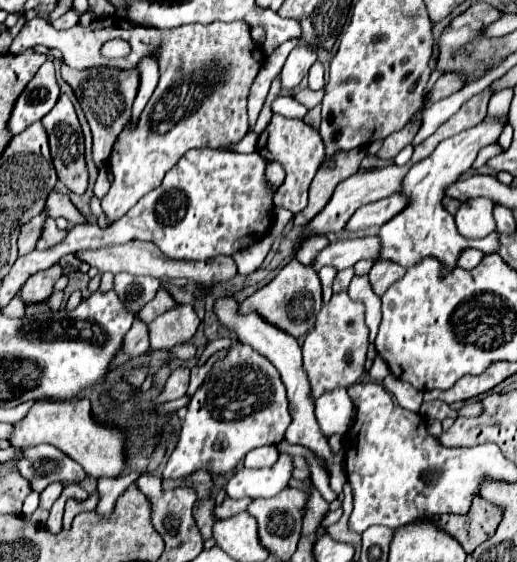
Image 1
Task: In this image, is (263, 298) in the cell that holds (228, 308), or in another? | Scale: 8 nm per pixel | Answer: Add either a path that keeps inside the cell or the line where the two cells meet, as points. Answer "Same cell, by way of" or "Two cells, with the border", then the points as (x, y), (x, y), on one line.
Two cells, with the border (239, 304), (238, 311), (240, 315), (256, 312), (260, 317), (274, 325), (274, 327), (288, 332), (288, 335), (297, 339)

